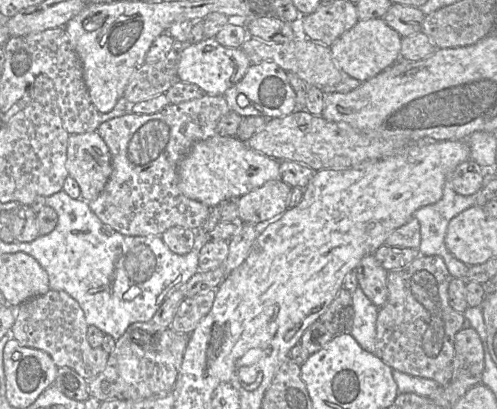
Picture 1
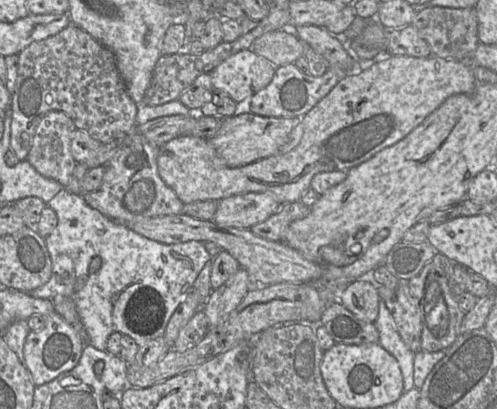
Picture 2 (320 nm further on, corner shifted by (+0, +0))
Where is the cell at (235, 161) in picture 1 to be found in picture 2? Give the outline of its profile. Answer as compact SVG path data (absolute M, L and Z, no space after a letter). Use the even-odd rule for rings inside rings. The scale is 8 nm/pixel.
M383 55L362 66L359 73L347 73L335 87L302 117L303 136L290 152L269 156L253 163L230 167L218 155L209 139L183 135L159 147L158 173L184 203L221 199L249 192L263 192L274 196L281 204L300 201L310 188L312 178L320 172L348 171L392 146L420 125L448 97L474 92L478 82L472 65L466 60L445 59L431 55L425 58Z

